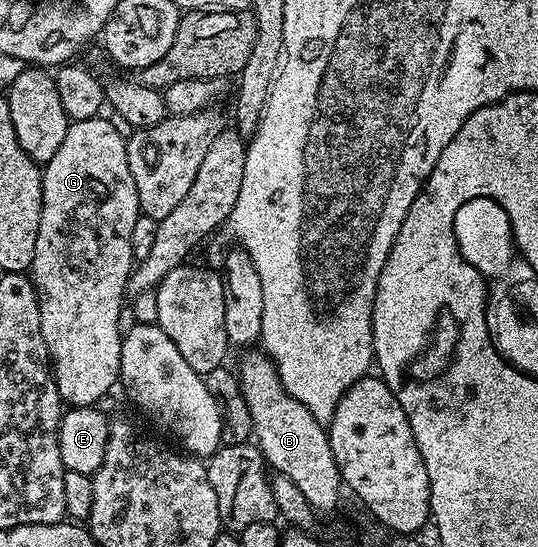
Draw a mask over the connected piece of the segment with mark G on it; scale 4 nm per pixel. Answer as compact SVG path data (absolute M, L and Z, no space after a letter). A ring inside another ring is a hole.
M70 130L66 134L66 138L62 142L62 146L58 146L58 154L54 154L54 158L50 158L48 164L43 165L42 175L44 178L44 185L42 186L42 222L38 226L38 243L34 246L34 262L30 269L30 279L34 287L36 287L36 295L40 302L40 321L42 322L42 338L46 342L48 347L48 358L50 361L50 367L52 374L56 378L56 385L58 386L58 394L61 401L65 405L74 408L91 408L101 403L100 399L111 390L112 387L117 387L120 379L120 341L122 339L122 327L120 328L120 311L125 311L126 300L124 304L124 296L128 292L128 278L132 275L134 267L134 257L132 254L132 247L130 246L130 233L134 231L134 222L138 222L138 218L142 215L140 211L140 203L138 202L138 190L134 186L134 174L130 174L130 162L128 161L128 145L125 137L119 136L116 132L76 132L76 130Z

